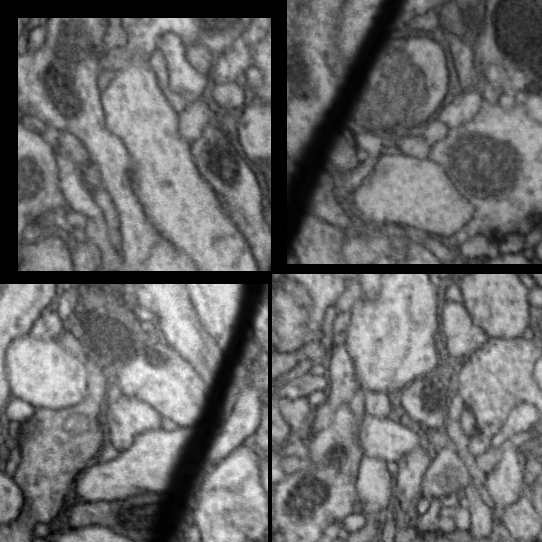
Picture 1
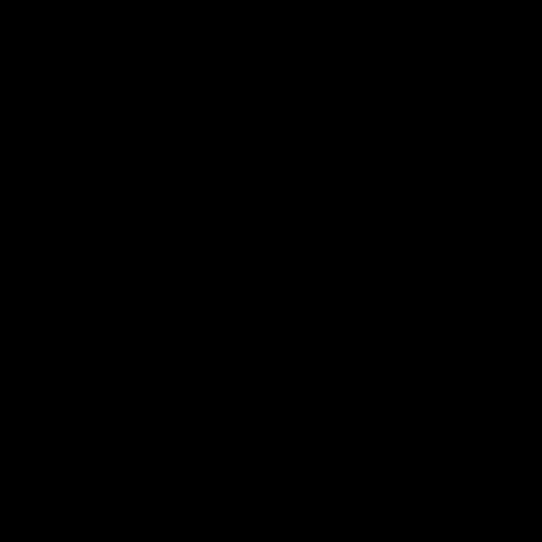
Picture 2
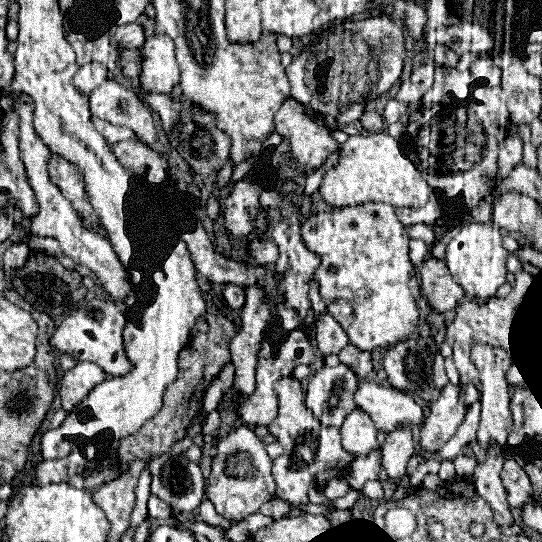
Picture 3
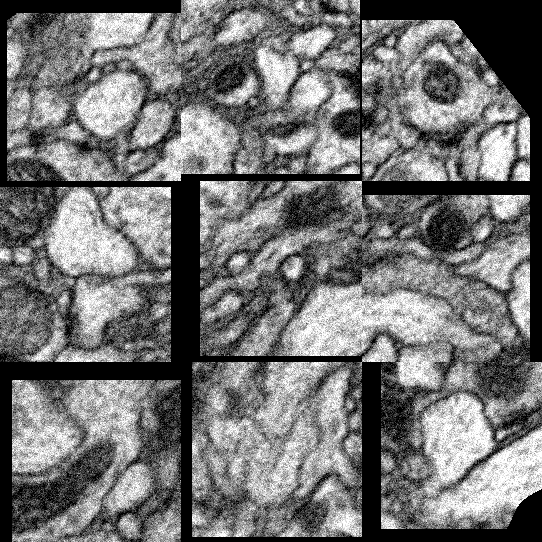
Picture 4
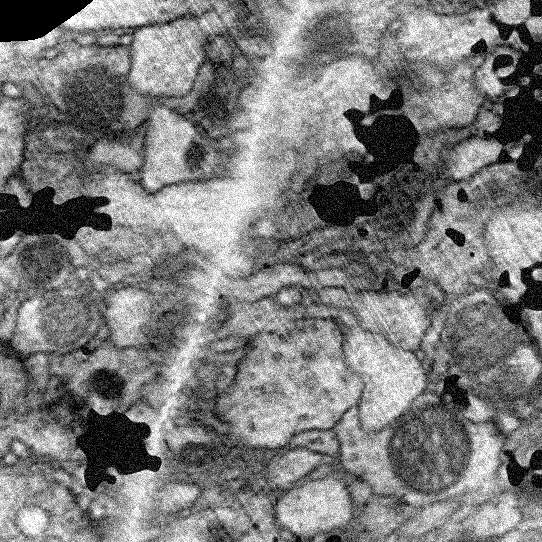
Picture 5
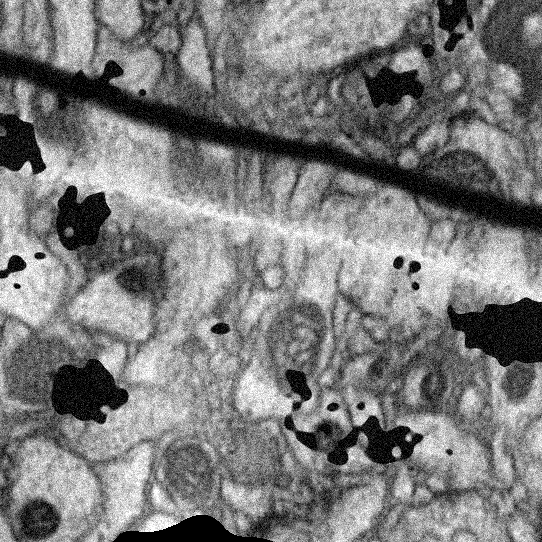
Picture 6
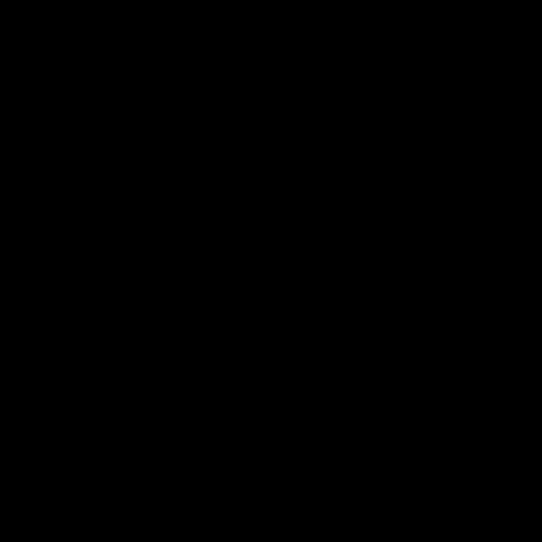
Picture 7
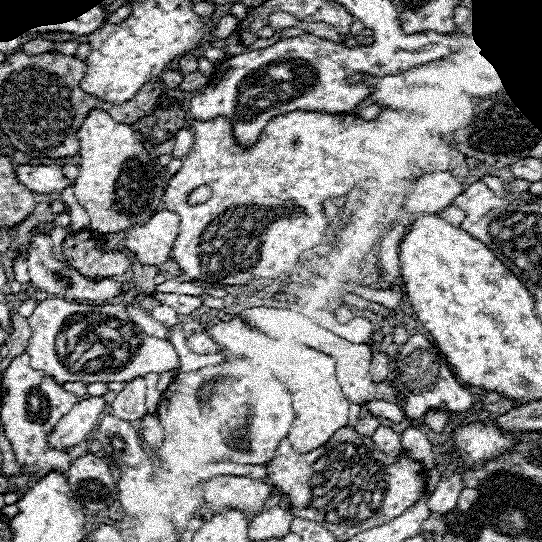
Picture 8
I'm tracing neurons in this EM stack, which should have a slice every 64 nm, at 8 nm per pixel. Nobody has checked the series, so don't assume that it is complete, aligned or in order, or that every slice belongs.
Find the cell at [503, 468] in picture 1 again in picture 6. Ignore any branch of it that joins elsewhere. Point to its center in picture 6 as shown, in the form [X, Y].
[518, 389]

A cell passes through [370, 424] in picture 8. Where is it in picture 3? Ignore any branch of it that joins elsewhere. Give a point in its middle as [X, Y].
[393, 111]

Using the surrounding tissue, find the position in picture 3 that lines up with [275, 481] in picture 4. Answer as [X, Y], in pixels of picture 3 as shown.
[63, 167]

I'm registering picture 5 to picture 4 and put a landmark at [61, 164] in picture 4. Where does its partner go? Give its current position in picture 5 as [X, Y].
[387, 472]

